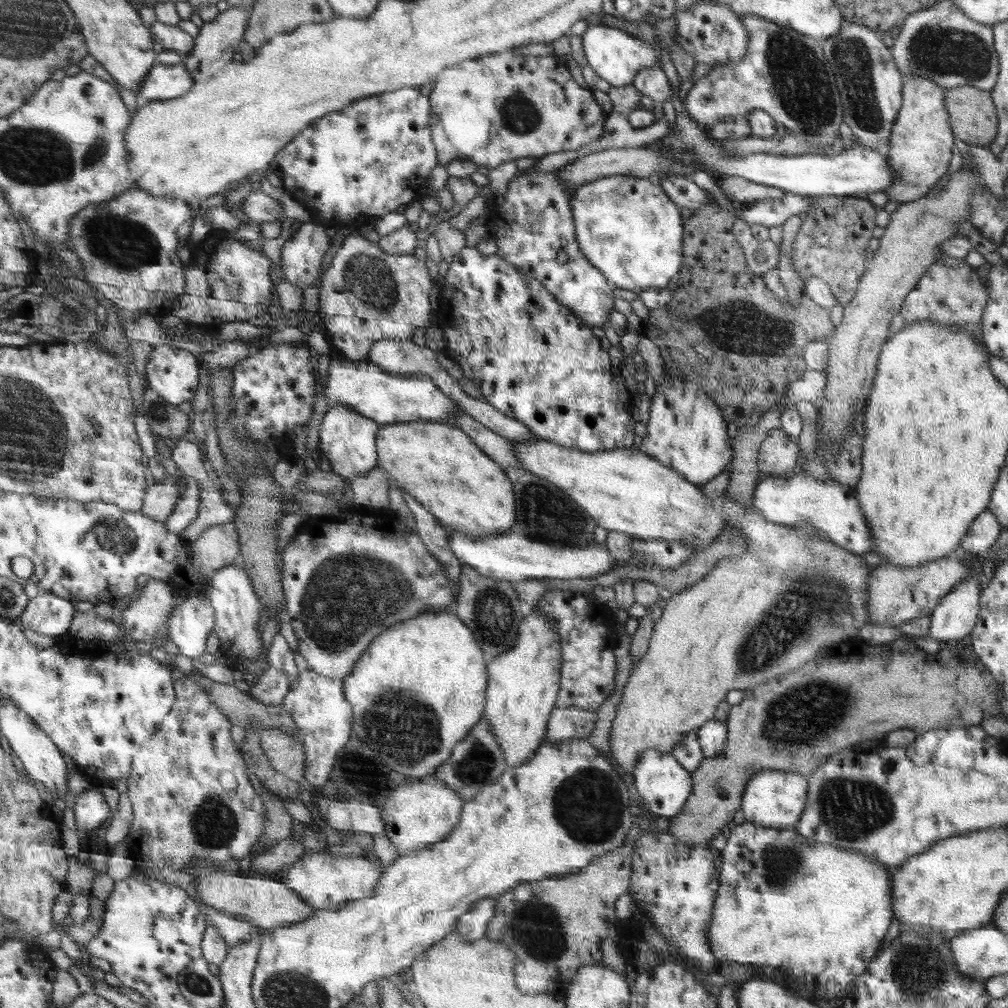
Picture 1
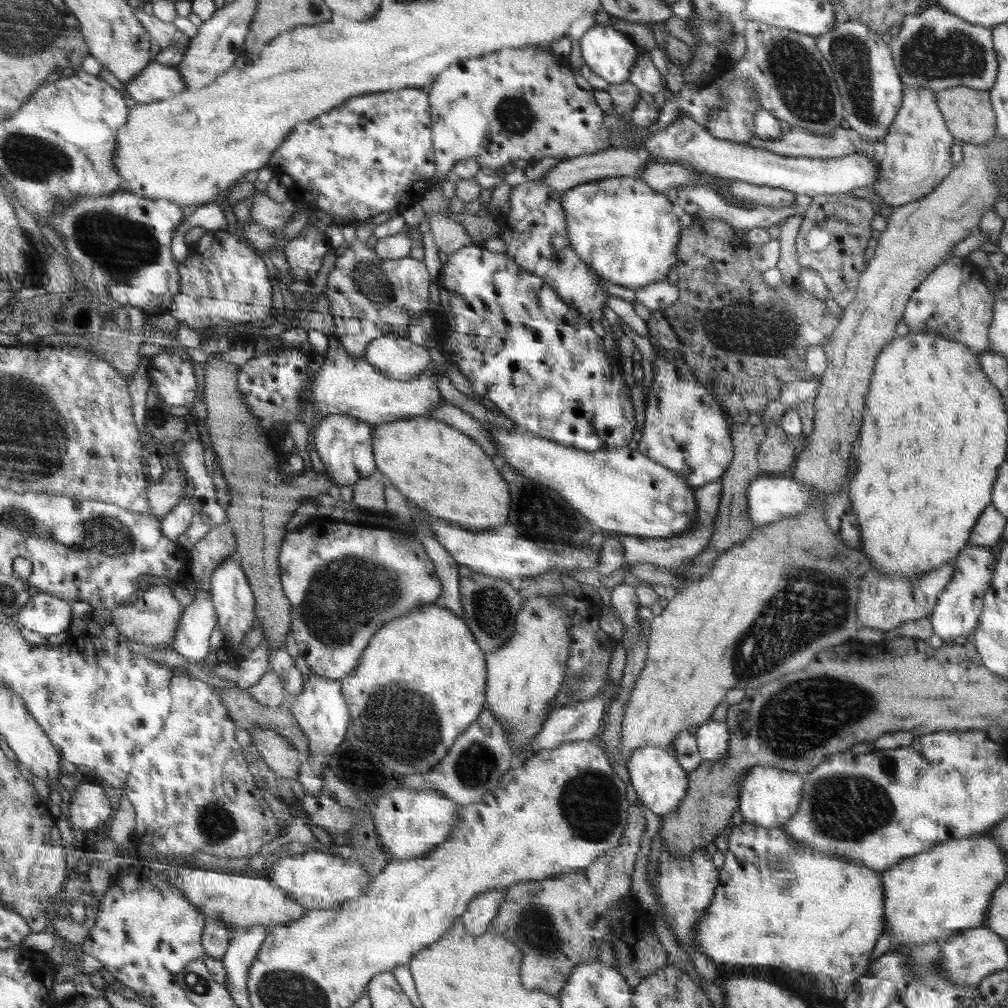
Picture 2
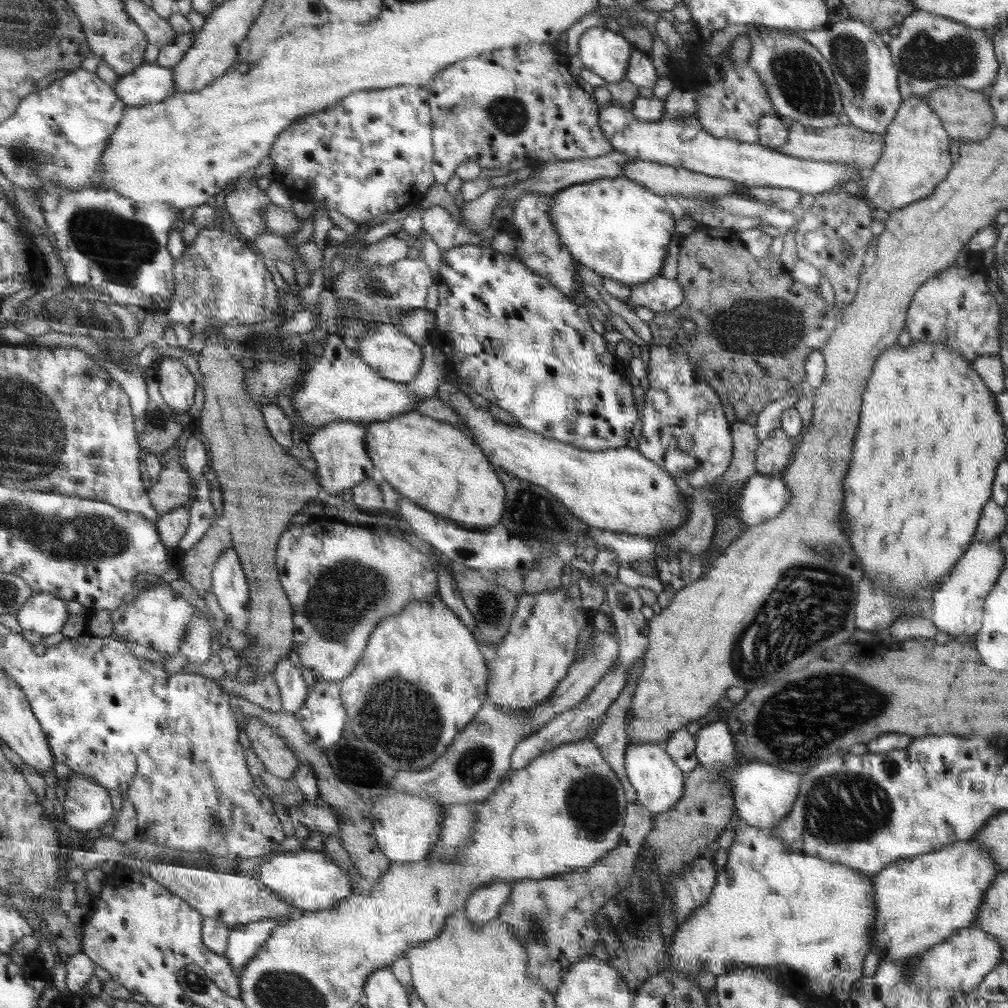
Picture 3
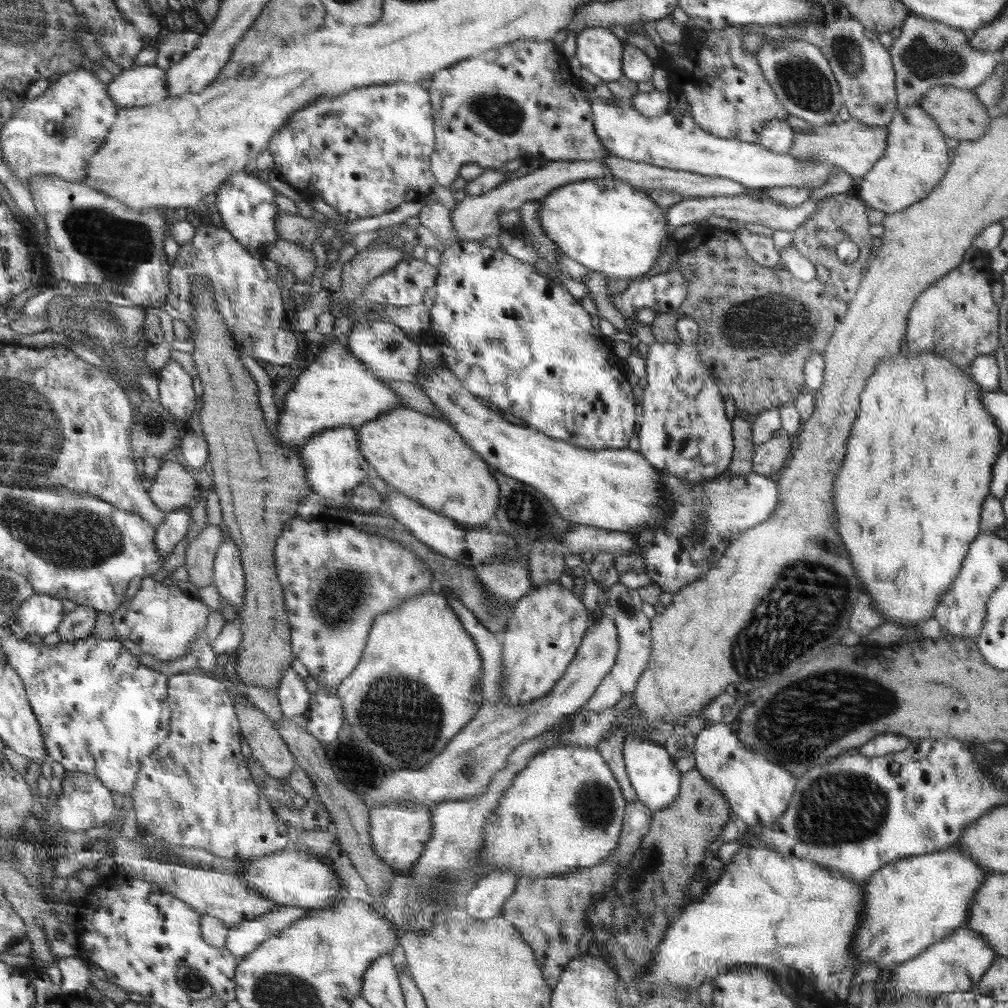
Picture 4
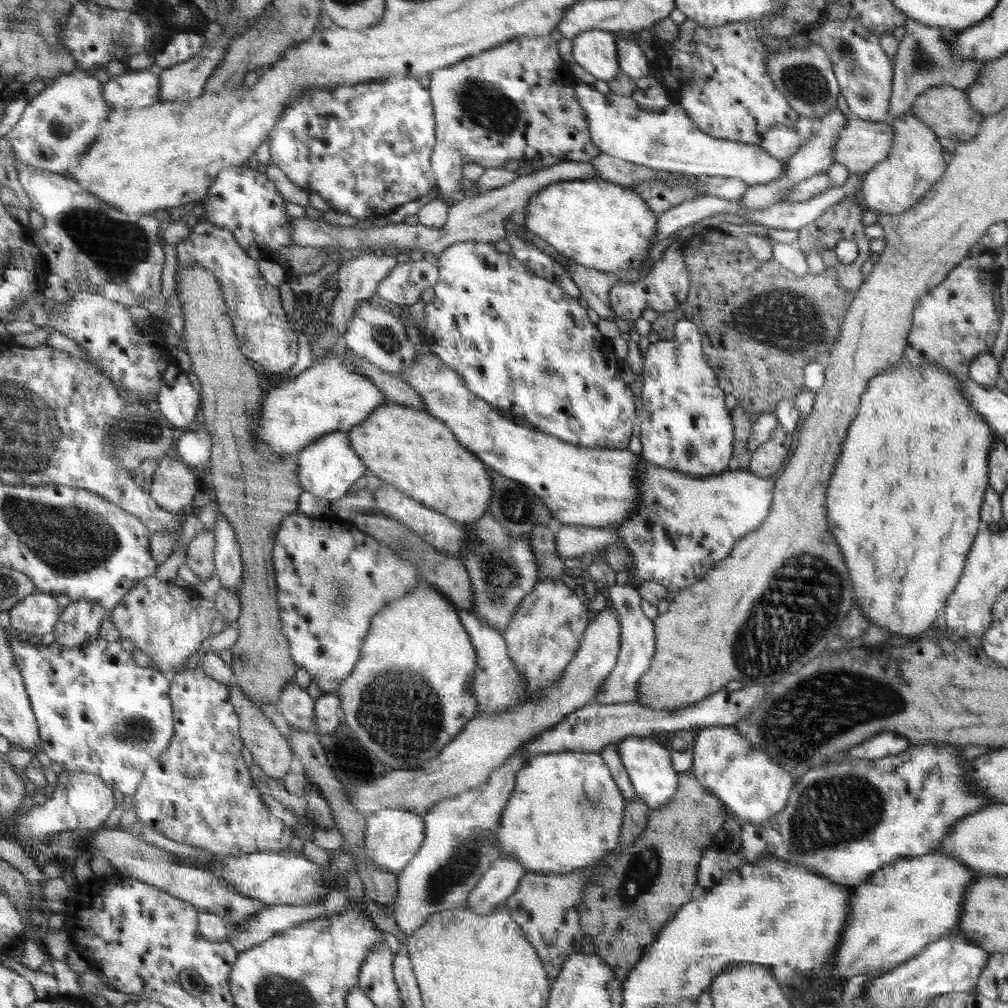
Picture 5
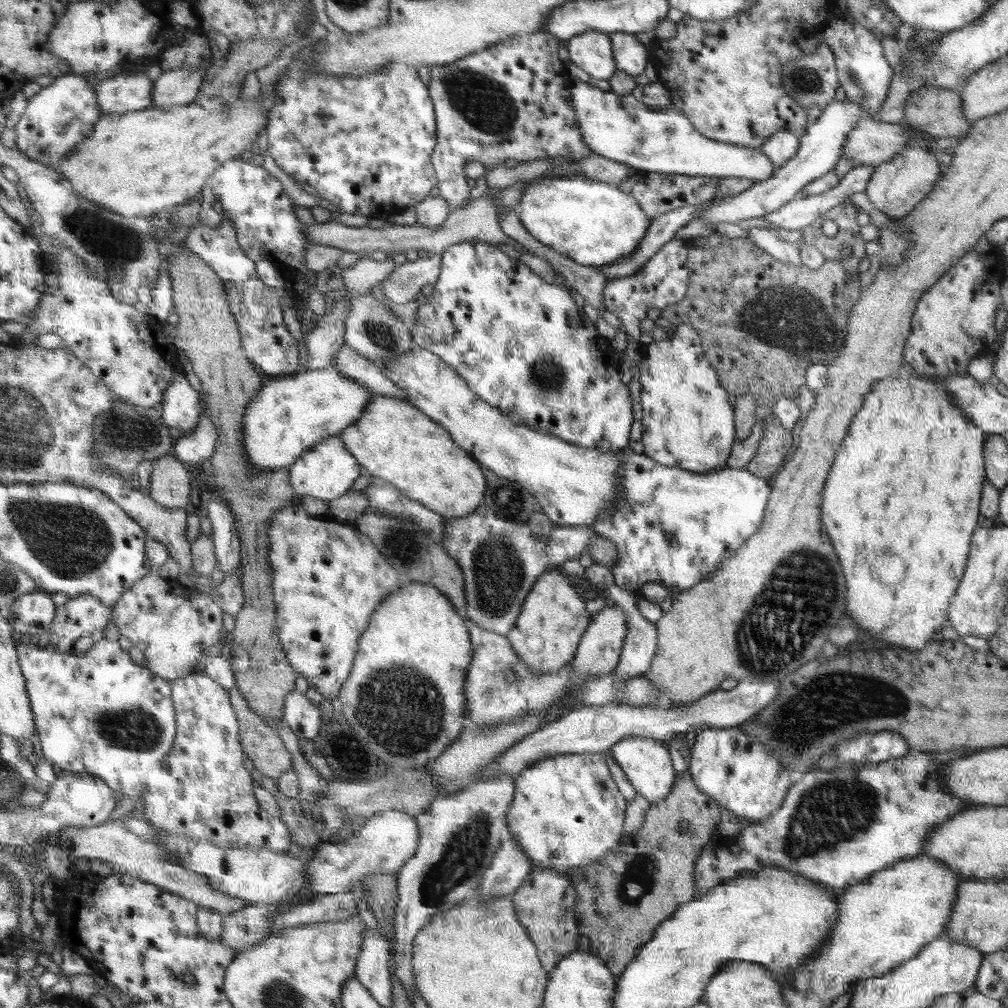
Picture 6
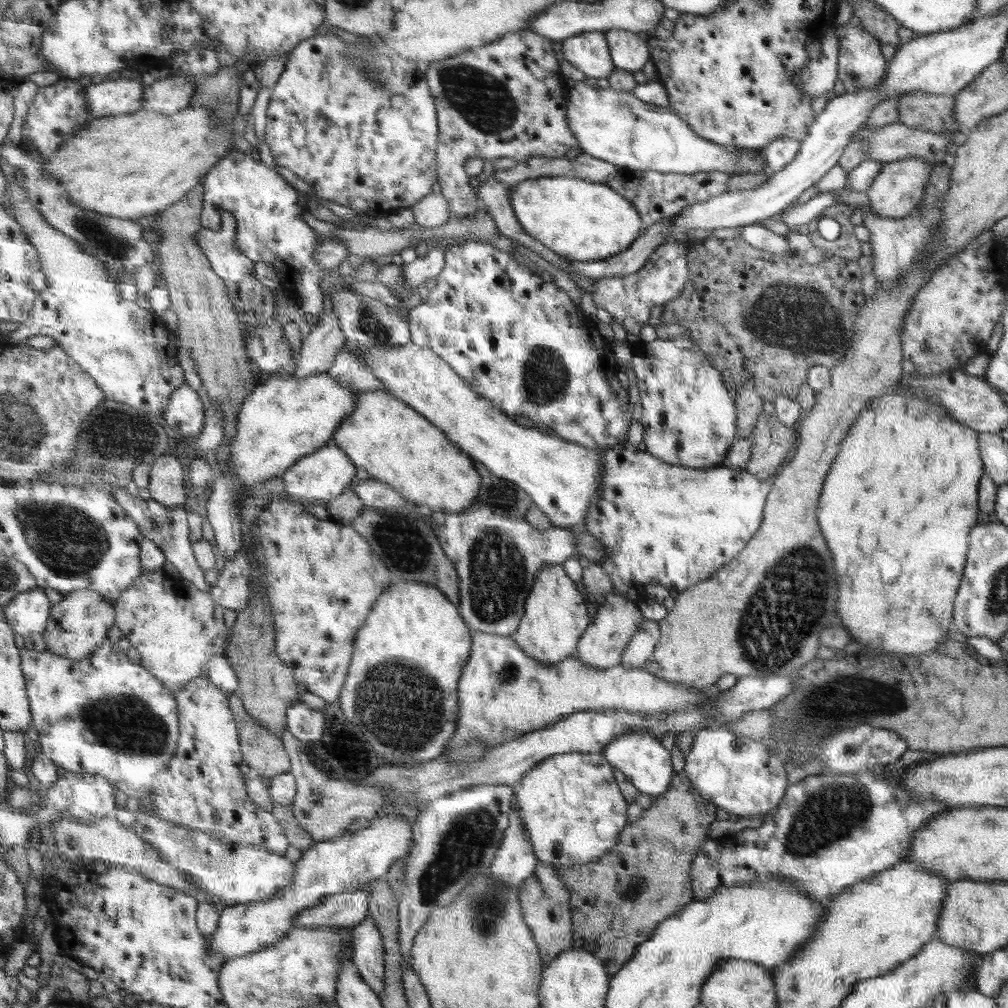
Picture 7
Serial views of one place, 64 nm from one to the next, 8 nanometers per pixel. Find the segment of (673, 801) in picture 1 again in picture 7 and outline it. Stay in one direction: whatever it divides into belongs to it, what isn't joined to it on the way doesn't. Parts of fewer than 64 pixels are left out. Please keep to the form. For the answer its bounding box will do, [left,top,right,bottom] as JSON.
[602,732,675,799]

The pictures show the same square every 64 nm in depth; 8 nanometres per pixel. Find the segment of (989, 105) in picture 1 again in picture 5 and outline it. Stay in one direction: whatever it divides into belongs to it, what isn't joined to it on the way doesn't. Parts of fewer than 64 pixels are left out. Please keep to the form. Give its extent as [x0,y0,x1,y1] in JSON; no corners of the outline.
[909,84,985,141]

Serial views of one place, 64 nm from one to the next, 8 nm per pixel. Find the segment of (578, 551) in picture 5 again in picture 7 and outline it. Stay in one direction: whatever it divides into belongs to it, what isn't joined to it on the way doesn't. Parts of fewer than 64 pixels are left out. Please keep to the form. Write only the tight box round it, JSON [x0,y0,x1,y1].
[429,504,578,637]

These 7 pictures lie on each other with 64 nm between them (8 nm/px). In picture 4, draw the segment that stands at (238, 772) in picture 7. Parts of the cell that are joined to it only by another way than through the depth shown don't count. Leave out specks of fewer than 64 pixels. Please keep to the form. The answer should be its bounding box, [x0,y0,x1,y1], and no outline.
[131,668,288,860]

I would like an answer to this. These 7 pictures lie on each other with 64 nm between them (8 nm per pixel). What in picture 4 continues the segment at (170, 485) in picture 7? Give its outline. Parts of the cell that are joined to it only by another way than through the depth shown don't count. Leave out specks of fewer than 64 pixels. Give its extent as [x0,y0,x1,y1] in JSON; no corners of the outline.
[150,460,200,513]

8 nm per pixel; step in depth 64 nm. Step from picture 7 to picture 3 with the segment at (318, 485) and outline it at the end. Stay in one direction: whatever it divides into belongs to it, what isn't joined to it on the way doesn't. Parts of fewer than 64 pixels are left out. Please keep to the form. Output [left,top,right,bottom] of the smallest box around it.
[301,420,378,496]

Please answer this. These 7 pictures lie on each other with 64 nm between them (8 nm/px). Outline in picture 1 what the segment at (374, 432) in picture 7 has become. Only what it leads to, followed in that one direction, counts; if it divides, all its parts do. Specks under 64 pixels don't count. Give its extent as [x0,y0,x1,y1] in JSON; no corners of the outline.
[376,421,516,537]

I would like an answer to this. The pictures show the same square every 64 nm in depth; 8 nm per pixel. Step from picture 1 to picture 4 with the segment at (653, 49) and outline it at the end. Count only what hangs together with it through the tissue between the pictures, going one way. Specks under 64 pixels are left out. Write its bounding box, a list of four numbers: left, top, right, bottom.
[575,28,625,81]

